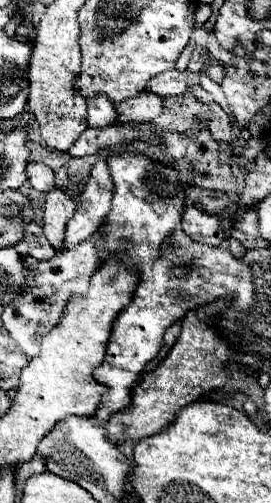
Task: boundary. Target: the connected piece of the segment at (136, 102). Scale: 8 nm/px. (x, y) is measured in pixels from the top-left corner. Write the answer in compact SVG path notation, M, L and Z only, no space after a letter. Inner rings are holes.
M151 91L139 93L127 101L123 101L123 105L115 105L115 109L119 109L119 123L133 123L133 121L151 121L155 117L159 117L159 113L163 113L163 97Z

